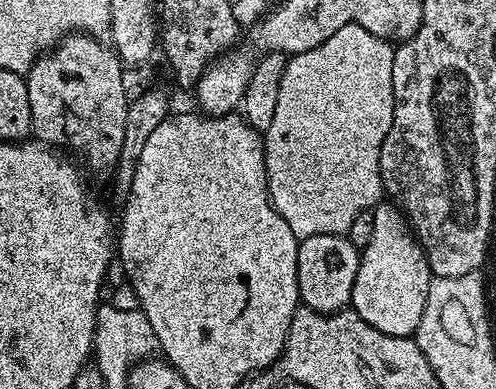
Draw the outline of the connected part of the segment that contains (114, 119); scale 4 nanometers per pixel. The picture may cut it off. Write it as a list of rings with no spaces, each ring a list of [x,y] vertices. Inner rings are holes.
[[[79,31],[69,33],[28,68],[26,80],[32,120],[31,136],[39,144],[55,147],[60,151],[73,149],[84,160],[85,170],[88,168],[96,173],[106,174],[112,171],[122,147],[130,102],[130,94],[124,90],[124,72],[125,66],[111,44],[103,45],[95,36]]]

